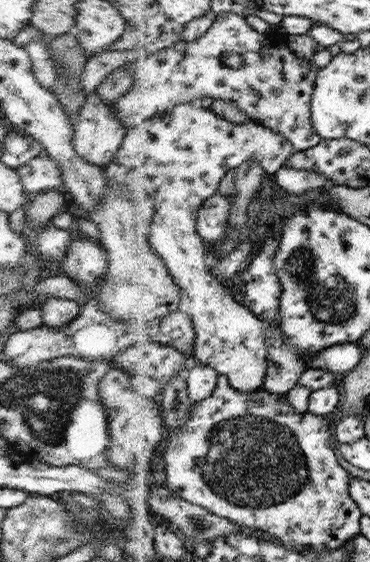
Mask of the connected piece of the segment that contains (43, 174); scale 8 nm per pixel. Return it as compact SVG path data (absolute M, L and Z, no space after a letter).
M45 154L16 168L16 171L29 197L44 190L62 189L62 171L58 168L58 163Z

